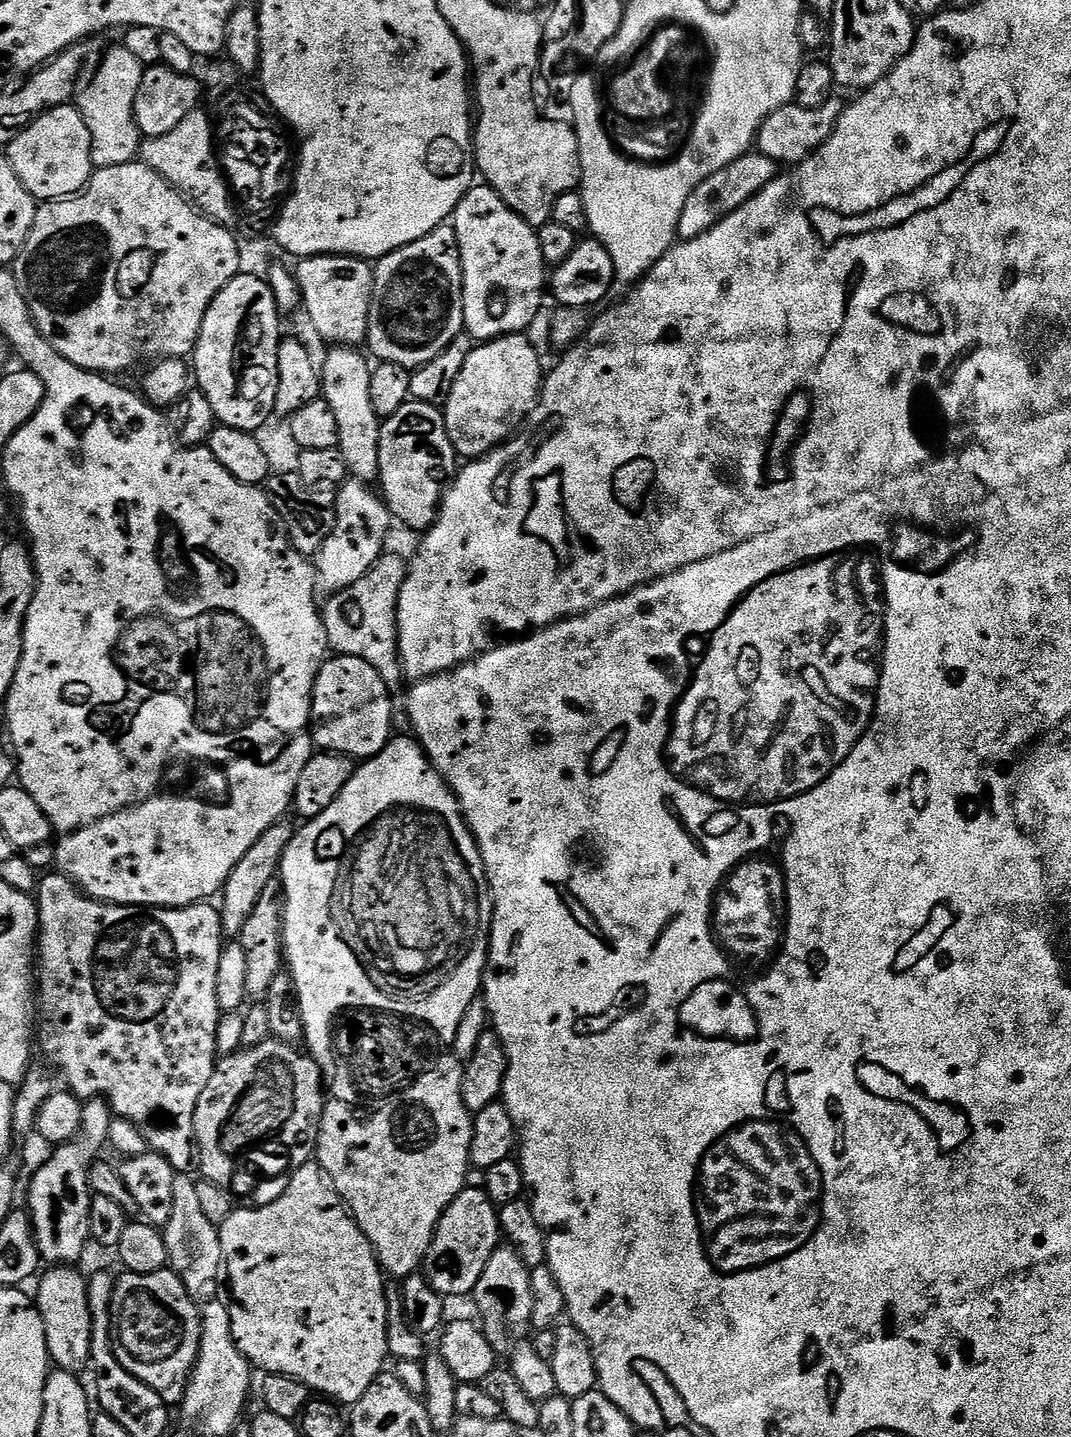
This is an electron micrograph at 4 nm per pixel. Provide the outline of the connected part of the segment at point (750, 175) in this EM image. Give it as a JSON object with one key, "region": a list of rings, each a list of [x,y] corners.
{"region":[[[759,150],[746,153],[742,158],[730,162],[730,166],[722,166],[718,174],[710,174],[710,178],[706,178],[706,182],[702,182],[702,186],[698,186],[698,190],[694,190],[694,194],[690,194],[690,198],[686,200],[686,206],[682,208],[682,218],[678,222],[679,239],[693,240],[710,231],[717,222],[750,202],[750,198],[758,195],[777,175],[776,161],[766,158]]]}

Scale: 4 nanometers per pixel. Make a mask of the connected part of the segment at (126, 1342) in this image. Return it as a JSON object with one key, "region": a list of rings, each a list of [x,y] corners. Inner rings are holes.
{"region":[[[168,1268],[158,1270],[154,1274],[121,1275],[116,1282],[110,1305],[112,1323],[110,1335],[112,1338],[112,1353],[118,1362],[134,1378],[138,1378],[150,1390],[154,1390],[169,1406],[179,1405],[184,1399],[188,1388],[188,1377],[196,1365],[196,1355],[200,1349],[200,1309],[192,1295],[186,1290],[182,1278]]]}

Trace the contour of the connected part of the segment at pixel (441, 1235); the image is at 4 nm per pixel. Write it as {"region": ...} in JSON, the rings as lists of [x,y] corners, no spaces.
{"region":[[[465,1186],[446,1206],[438,1226],[434,1230],[434,1238],[430,1242],[430,1250],[424,1256],[422,1274],[430,1282],[430,1286],[440,1296],[471,1297],[478,1286],[486,1262],[502,1244],[500,1230],[500,1214],[497,1205],[492,1203],[483,1187]]]}

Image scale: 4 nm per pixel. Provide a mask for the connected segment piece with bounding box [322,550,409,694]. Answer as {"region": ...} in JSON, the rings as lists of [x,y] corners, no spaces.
{"region":[[[385,551],[380,559],[362,578],[358,578],[350,586],[346,586],[341,592],[331,593],[328,600],[322,604],[322,619],[328,647],[333,653],[342,656],[362,658],[362,662],[370,662],[378,674],[382,674],[382,682],[386,682],[389,692],[396,694],[402,688],[404,670],[400,667],[400,637],[396,631],[396,607],[400,601],[400,591],[404,585],[404,579],[408,577],[409,561],[403,560],[396,552]]]}

